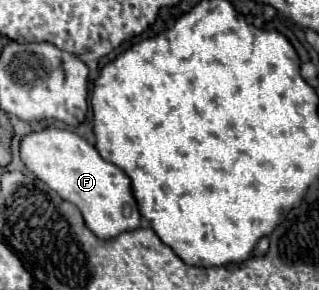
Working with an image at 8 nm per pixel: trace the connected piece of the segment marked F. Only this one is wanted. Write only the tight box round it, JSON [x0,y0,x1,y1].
[19,126,141,238]

